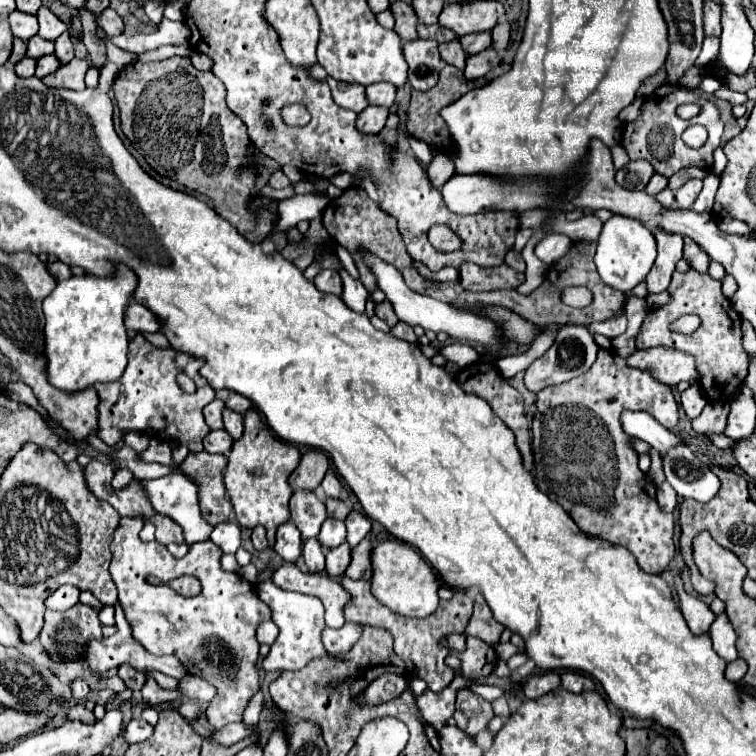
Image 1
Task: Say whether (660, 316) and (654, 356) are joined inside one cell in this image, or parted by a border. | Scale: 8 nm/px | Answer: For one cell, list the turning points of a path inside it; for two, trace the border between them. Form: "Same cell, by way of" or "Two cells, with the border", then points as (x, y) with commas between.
Two cells, with the border (636, 350), (665, 346), (691, 353), (691, 355), (695, 356), (696, 366), (700, 375), (699, 384)

